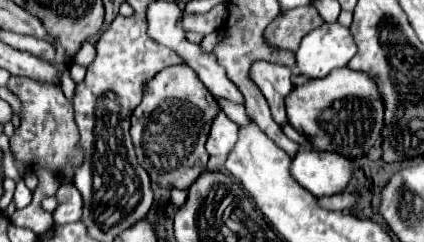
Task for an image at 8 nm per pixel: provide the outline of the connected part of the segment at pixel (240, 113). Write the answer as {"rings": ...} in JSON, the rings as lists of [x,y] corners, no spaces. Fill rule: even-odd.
{"rings":[[[219,100],[219,106],[221,106],[221,110],[223,110],[235,124],[247,126],[247,124],[251,122],[251,120],[247,118],[245,106],[235,106],[235,104],[231,104],[231,102],[221,102],[221,100]]]}

